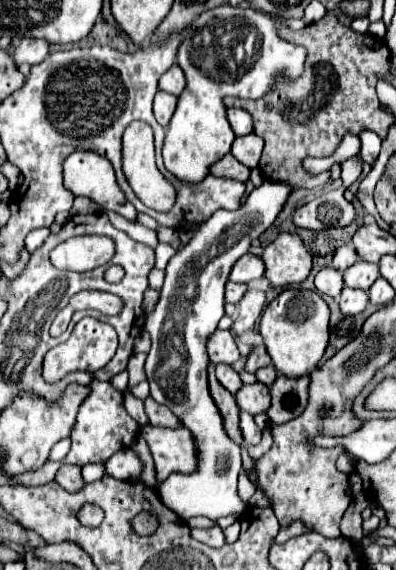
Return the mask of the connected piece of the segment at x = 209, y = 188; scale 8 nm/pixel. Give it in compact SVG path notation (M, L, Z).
M168 174L168 180L174 184L174 188L176 188L176 192L178 192L176 204L174 204L174 208L172 208L170 212L162 214L162 212L154 212L154 210L146 208L146 206L134 196L132 188L130 188L130 202L136 206L138 212L144 212L144 214L156 218L162 226L170 226L170 228L176 228L176 226L180 228L182 224L192 224L192 222L204 222L206 218L210 218L210 216L212 216L216 210L220 210L220 208L224 208L224 210L236 210L236 206L240 206L242 194L244 194L244 190L246 190L240 180L216 178L216 176L212 176L212 174L208 174L208 178L204 178L204 180L200 180L200 182L184 182L184 180L176 178L174 174Z

